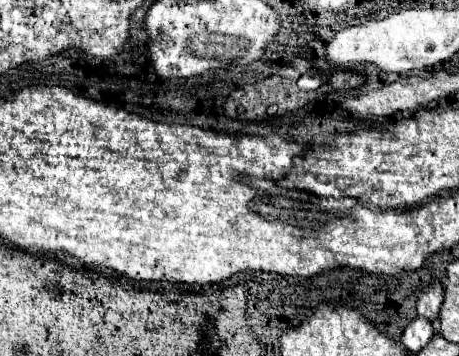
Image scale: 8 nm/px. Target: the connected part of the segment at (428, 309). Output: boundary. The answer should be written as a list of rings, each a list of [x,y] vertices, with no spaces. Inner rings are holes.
[[[433,279],[429,289],[421,293],[417,299],[417,315],[423,315],[429,321],[435,321],[441,309],[441,301],[443,301],[443,287],[439,281]]]

